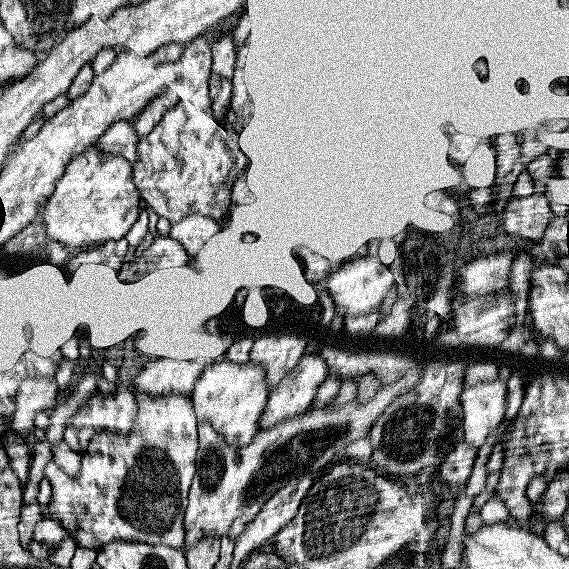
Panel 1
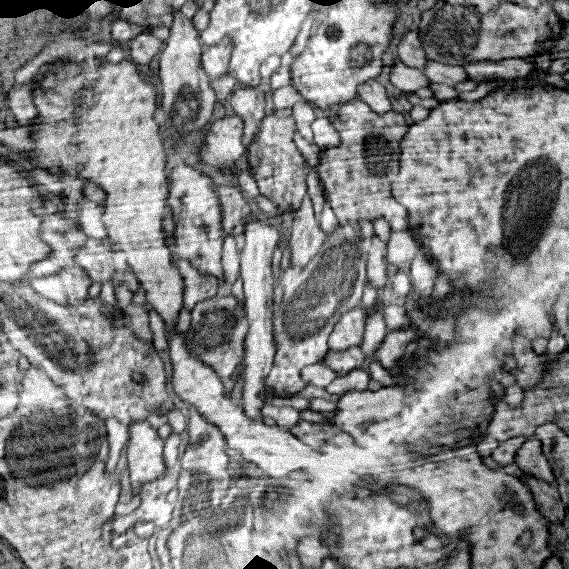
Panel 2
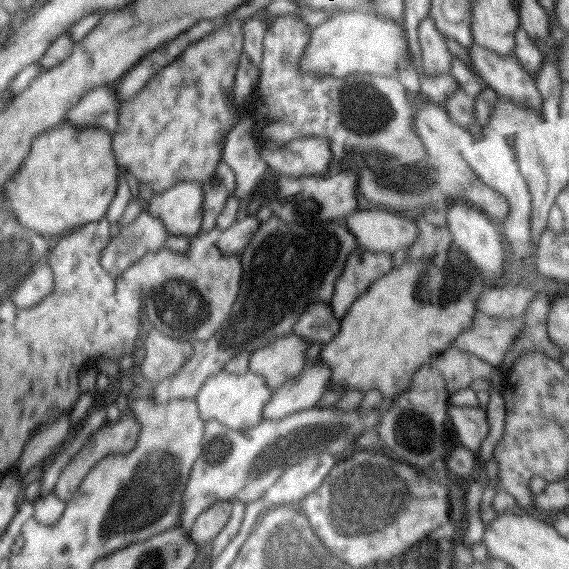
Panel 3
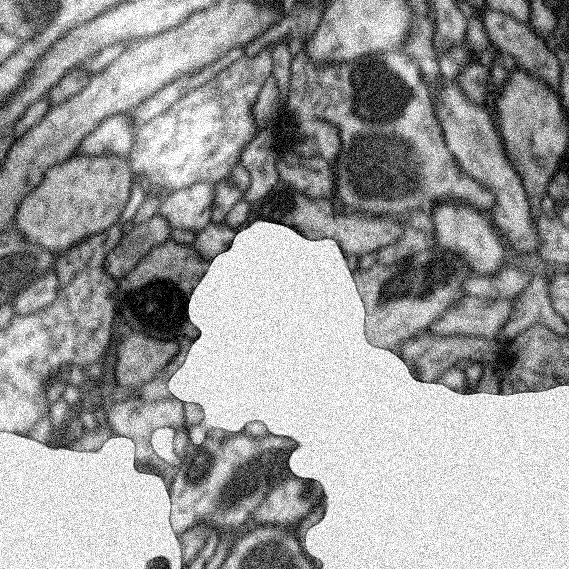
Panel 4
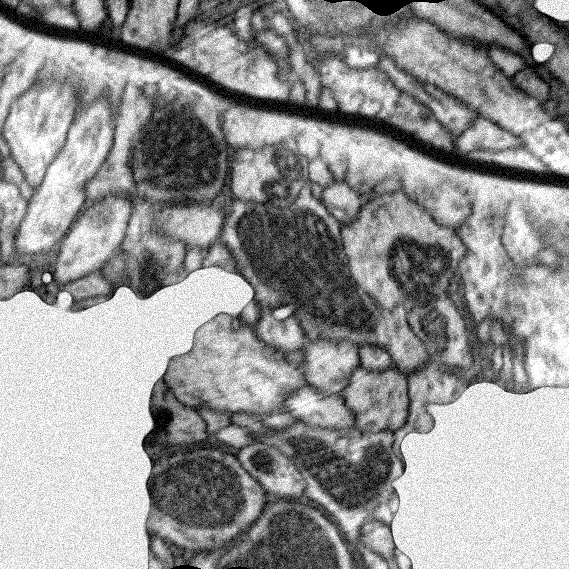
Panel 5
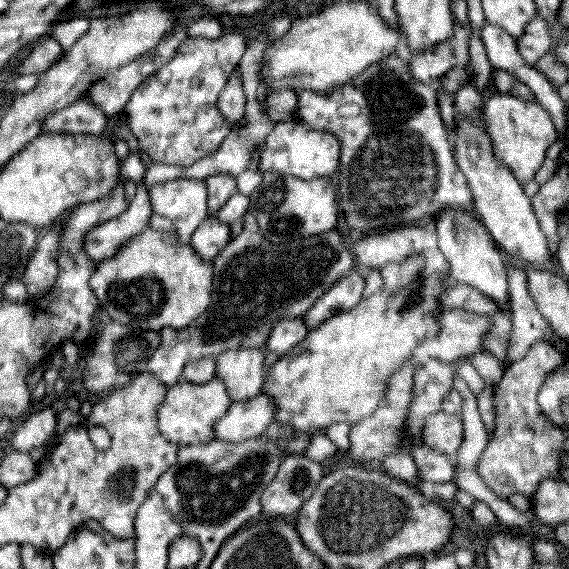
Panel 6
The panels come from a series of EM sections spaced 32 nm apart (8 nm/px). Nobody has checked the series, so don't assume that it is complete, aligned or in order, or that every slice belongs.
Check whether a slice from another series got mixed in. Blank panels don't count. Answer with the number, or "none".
2

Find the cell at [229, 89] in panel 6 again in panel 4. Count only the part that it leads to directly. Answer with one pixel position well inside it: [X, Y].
[267, 99]

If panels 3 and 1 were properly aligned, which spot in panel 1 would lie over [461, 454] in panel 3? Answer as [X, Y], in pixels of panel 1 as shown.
[457, 453]

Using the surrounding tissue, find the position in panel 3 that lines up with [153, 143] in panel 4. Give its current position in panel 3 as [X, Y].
[134, 128]

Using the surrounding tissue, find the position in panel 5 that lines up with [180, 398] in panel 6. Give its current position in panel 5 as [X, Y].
[394, 386]

